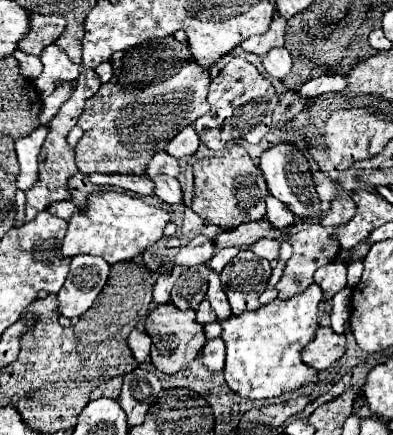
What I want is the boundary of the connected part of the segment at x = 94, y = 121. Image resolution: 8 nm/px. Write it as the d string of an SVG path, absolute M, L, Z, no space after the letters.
M194 59L188 61L176 75L168 77L162 83L146 85L144 89L120 89L116 85L116 75L120 67L114 65L114 77L98 89L94 97L90 97L84 105L84 111L78 119L78 127L84 131L78 147L76 147L76 165L82 173L144 173L146 163L154 153L164 151L166 143L184 127L192 125L198 117L202 117L210 107L206 103L206 93L210 85L210 75L204 67L200 67Z

